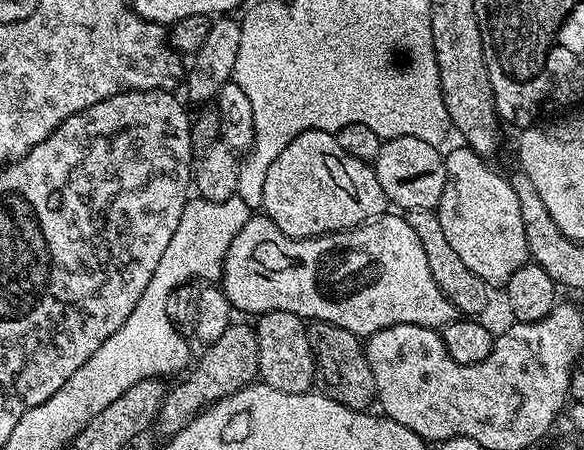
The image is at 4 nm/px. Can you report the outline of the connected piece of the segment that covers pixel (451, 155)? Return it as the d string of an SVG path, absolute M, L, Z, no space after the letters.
M468 146L460 147L444 153L447 178L441 200L435 209L439 226L443 226L443 234L447 237L451 250L459 254L463 266L467 266L471 274L479 274L479 278L483 278L487 285L504 286L511 274L519 270L519 266L530 263L527 233L523 230L523 214L519 214L519 198L504 175L501 177L499 173L492 172L485 165L488 163L475 155Z

